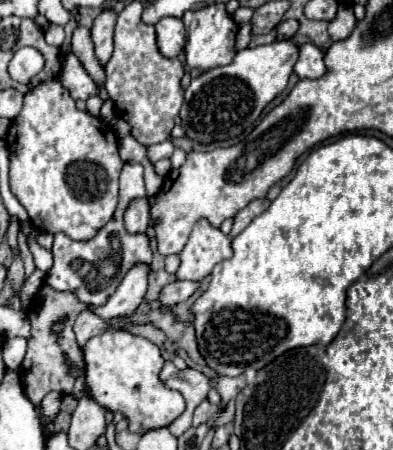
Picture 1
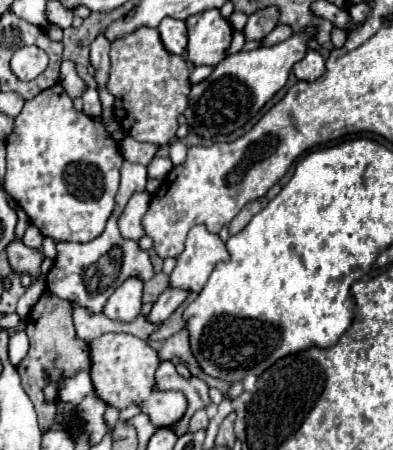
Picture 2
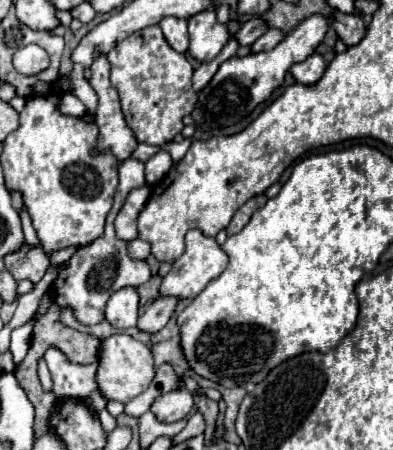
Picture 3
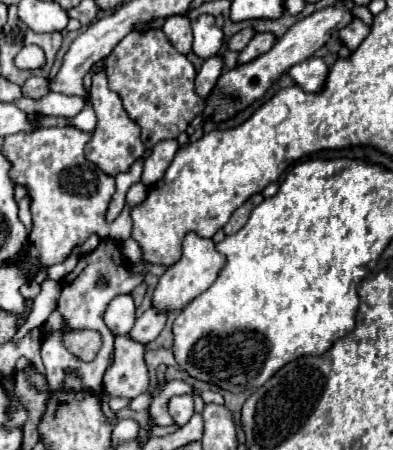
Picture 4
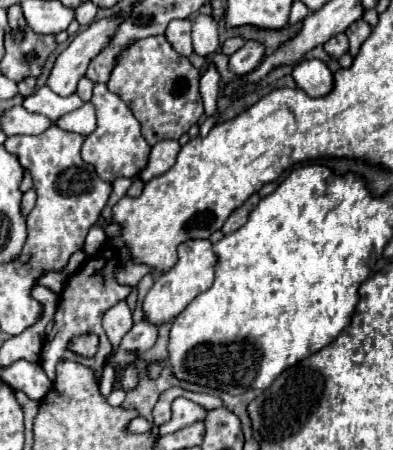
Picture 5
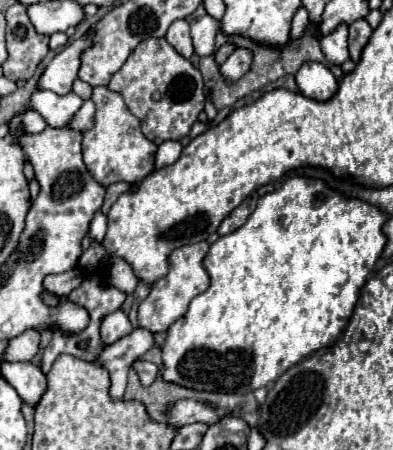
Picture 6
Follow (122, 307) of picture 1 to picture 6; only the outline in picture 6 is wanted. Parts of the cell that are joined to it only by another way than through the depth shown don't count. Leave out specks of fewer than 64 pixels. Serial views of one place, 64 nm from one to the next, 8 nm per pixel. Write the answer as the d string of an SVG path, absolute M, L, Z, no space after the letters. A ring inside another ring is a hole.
M116 310L112 314L108 314L104 320L102 320L102 328L100 328L100 336L102 336L102 342L108 346L108 344L114 344L116 340L128 336L132 332L132 326L130 326L130 320L128 316L122 312L122 310Z

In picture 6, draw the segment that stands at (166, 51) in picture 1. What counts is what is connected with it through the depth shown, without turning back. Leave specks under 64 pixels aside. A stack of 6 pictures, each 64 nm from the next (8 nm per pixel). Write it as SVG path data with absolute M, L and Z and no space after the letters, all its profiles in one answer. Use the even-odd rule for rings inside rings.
M176 20L170 24L168 32L166 32L166 40L170 42L170 46L182 54L184 58L190 58L194 54L192 50L192 40L190 40L190 24L186 20Z

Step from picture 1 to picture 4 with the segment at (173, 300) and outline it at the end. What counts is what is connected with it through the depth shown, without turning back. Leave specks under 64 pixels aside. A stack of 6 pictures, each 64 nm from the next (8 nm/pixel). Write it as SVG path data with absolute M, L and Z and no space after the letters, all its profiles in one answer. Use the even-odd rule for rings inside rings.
M148 308L136 320L134 328L128 332L128 338L146 346L146 344L150 344L162 332L164 324L166 324L166 314L160 314L160 312L154 312L152 308Z

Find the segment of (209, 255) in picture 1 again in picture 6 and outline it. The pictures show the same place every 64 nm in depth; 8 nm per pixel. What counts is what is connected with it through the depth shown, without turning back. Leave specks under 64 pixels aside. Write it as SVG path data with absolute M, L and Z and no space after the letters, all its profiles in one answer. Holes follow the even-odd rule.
M196 242L196 244L180 246L168 256L168 274L150 288L148 298L138 306L140 328L150 330L152 334L166 332L170 324L174 324L180 316L184 316L192 298L208 288L210 284L208 272L204 272L204 266L200 264L200 260L204 260L204 252L208 252L208 242Z

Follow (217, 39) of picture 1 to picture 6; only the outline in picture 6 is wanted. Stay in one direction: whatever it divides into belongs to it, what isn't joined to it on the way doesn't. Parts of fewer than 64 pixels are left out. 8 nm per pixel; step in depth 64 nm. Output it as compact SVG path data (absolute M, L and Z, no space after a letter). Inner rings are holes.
M204 14L200 18L196 18L192 24L190 24L190 30L192 30L192 42L194 42L194 52L198 56L212 56L216 46L214 46L214 40L216 40L216 32L218 32L218 20L214 20L212 16Z

